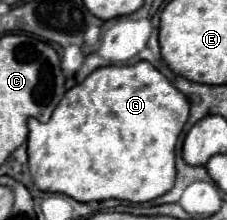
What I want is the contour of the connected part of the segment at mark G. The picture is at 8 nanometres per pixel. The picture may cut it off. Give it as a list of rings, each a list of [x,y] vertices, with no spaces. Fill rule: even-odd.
[[[151,63],[109,65],[95,69],[81,85],[65,93],[47,123],[29,119],[29,171],[37,189],[47,193],[63,193],[75,201],[121,199],[147,203],[167,193],[175,183],[175,143],[189,117],[189,101],[177,91],[165,75]]]

